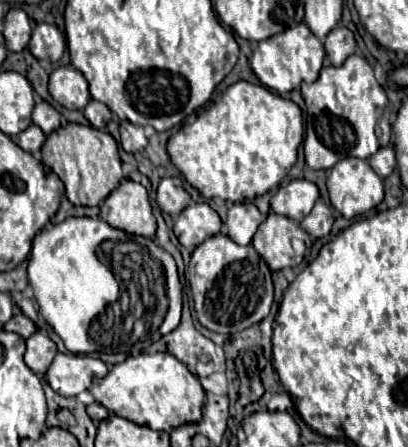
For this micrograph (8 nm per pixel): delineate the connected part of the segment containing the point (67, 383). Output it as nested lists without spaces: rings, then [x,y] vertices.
[[[57,353],[47,369],[45,379],[55,393],[73,397],[89,389],[93,377],[105,377],[107,371],[107,365],[97,357]]]

